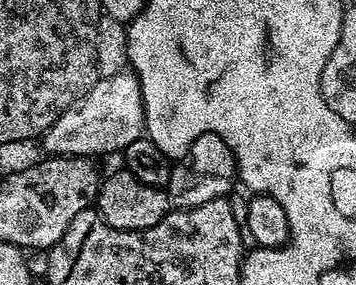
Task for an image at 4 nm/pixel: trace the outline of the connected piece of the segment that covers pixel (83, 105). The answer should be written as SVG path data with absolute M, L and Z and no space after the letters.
M124 72L100 78L84 98L79 98L41 136L41 143L51 156L87 158L93 154L118 155L128 142L144 137L143 97L137 76Z

